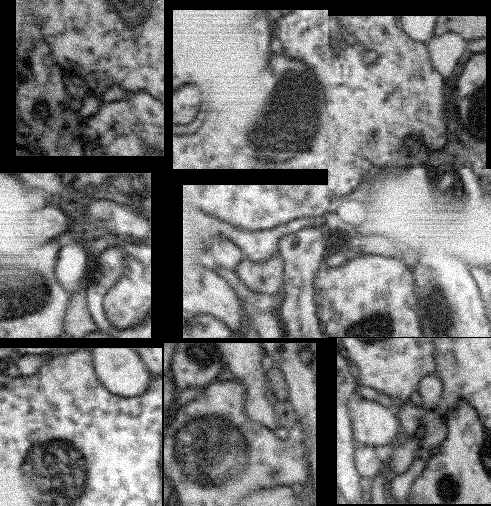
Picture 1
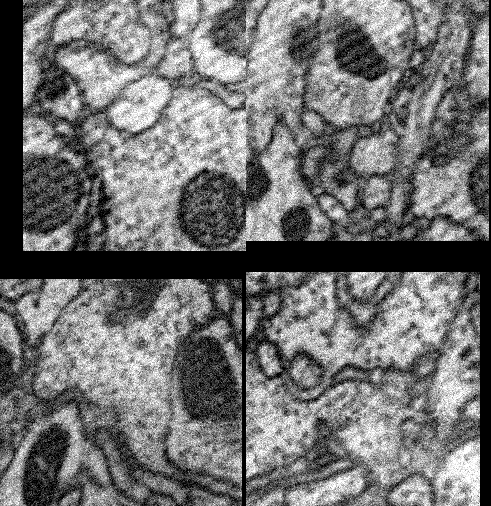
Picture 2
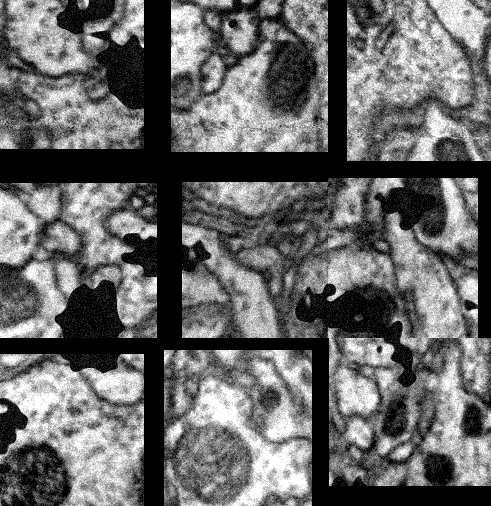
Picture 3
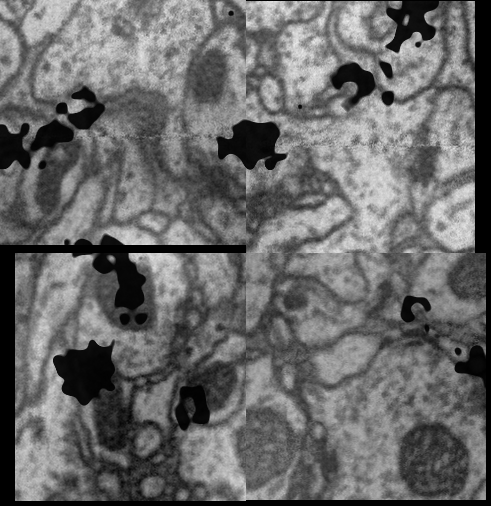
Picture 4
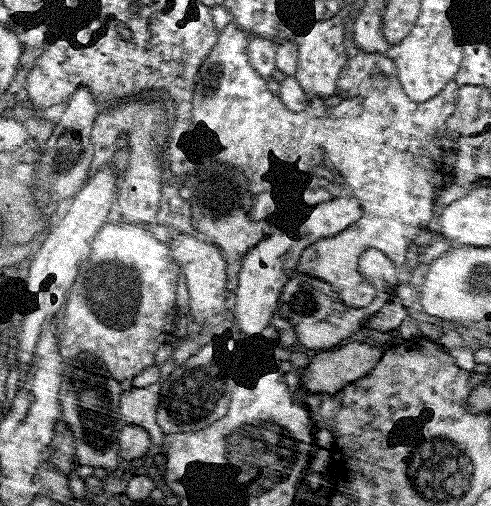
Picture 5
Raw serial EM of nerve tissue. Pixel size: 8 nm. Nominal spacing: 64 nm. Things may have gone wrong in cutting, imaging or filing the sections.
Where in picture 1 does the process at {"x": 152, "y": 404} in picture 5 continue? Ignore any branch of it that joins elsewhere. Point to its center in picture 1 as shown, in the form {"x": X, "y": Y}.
{"x": 372, "y": 424}

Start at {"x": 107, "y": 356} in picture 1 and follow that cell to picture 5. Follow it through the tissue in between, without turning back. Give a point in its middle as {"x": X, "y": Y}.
{"x": 330, "y": 372}

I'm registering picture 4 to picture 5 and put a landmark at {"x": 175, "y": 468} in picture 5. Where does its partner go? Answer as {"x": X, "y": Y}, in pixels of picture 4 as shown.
{"x": 190, "y": 463}

